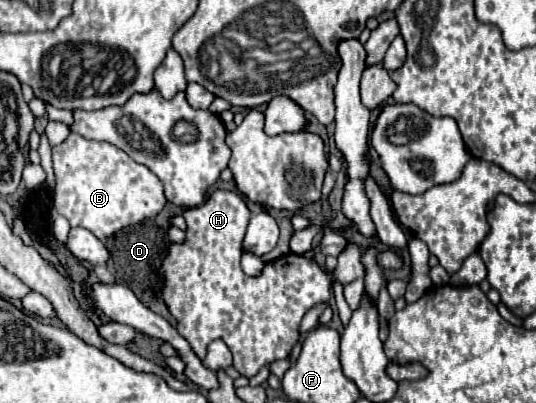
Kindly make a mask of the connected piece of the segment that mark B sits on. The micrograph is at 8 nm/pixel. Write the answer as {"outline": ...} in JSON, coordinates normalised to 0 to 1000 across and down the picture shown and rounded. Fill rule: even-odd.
{"outline":[[[131,328],[116,357],[97,367],[97,397],[104,432],[101,516],[131,546],[134,566],[149,561],[183,591],[205,591],[228,566],[287,541],[310,511],[295,437],[205,352],[164,347]]]}

